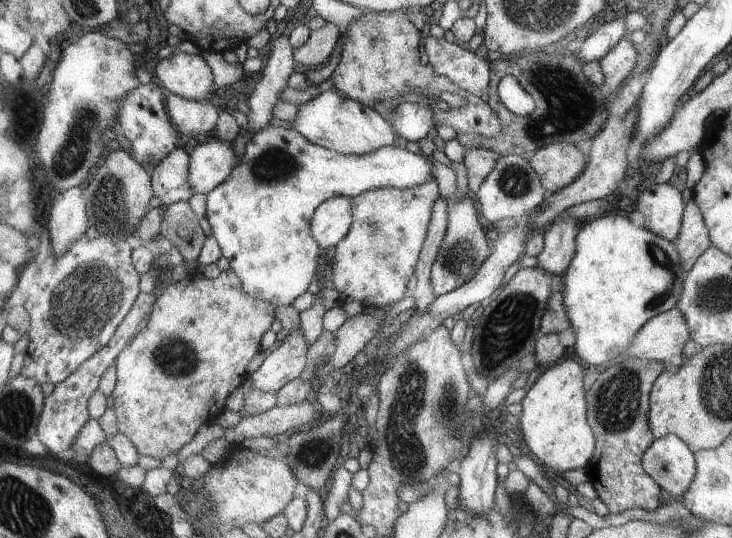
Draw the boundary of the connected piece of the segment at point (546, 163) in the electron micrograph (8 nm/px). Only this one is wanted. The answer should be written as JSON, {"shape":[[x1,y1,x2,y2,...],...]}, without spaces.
{"shape":[[569,142,537,148,537,152,529,156,529,160,533,162,533,170,541,178,545,198,553,192,561,192,561,188,569,188,569,184,573,184,573,180,581,176,585,164,583,154]]}

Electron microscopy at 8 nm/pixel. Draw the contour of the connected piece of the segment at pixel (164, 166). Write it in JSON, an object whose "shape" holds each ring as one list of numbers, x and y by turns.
{"shape":[[191,146,177,148,177,152,171,152,159,166,155,166,153,190,163,206,189,202,189,198,195,196,189,186,189,168,191,168]]}

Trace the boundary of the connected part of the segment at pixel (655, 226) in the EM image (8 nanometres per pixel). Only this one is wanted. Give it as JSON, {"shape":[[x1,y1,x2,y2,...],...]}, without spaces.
{"shape":[[669,184,645,186,635,206,637,206,637,214,645,216,643,222,645,230,669,242,677,240,677,236,681,234,679,224,685,212,683,212,683,200,673,186]]}

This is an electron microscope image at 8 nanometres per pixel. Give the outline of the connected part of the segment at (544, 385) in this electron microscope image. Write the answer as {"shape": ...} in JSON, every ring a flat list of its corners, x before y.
{"shape":[[563,360,545,368,521,400,519,436,525,440,529,452,557,474,585,468,595,454,595,434,585,420,583,400,583,370,575,360]]}

